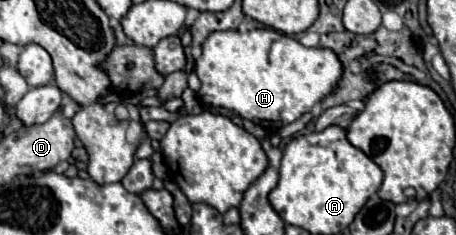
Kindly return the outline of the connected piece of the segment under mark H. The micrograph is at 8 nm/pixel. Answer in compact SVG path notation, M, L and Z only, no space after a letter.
M254 29L248 33L216 31L208 35L208 39L202 43L202 55L196 59L194 71L202 83L198 91L198 99L202 105L224 107L256 125L280 129L300 119L306 111L314 107L316 101L332 91L336 81L342 77L342 63L330 49L304 47L296 39L272 29Z

